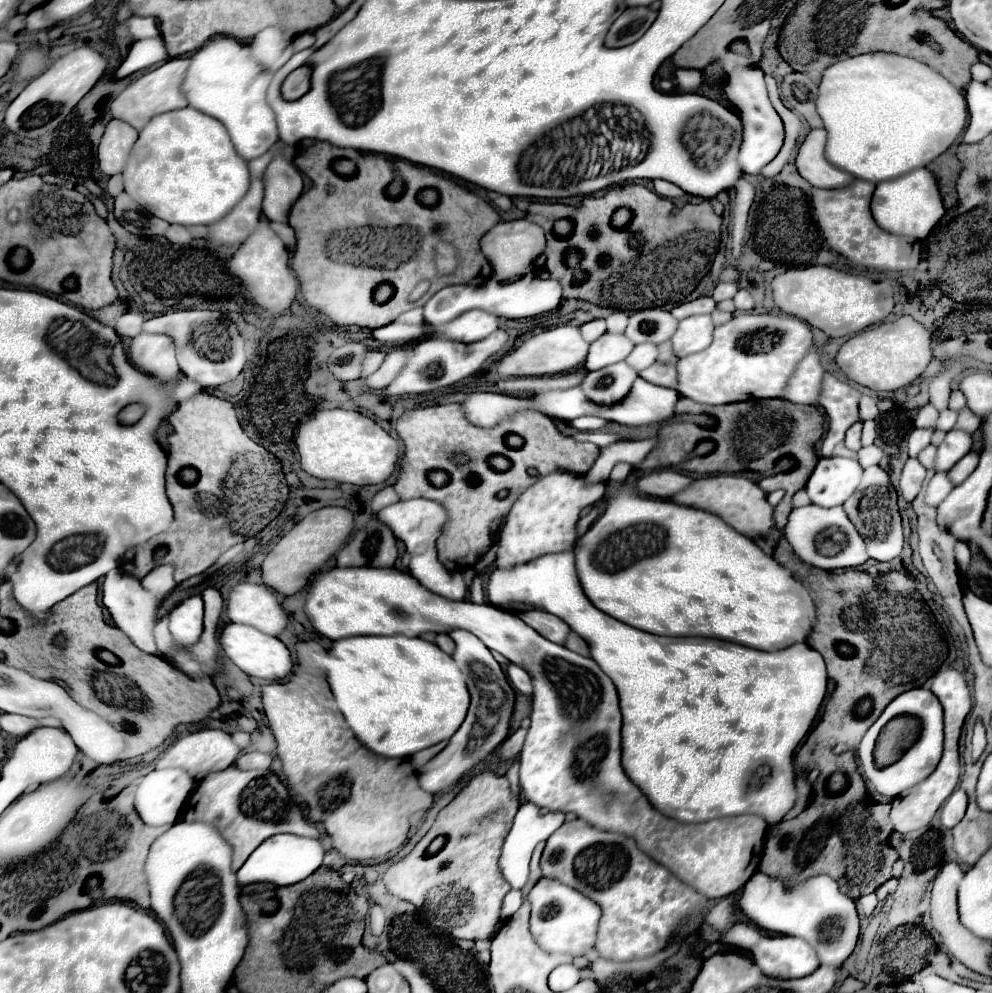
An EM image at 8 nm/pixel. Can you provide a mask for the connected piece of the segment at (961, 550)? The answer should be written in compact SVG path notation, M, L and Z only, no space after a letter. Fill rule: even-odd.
M956 542L956 562L960 568L968 568L970 564L970 550L966 542Z

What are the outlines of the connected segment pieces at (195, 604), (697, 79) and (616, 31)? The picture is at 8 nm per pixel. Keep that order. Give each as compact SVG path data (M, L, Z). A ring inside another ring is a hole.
M190 596L168 614L168 628L178 648L190 648L202 634L204 604L200 596Z
M678 68L676 70L676 82L686 92L696 90L702 84L702 72L700 70L694 70L694 68Z
M646 6L640 8L626 8L608 28L604 44L608 48L622 48L632 42L636 42L648 26L656 20L656 12L652 12Z

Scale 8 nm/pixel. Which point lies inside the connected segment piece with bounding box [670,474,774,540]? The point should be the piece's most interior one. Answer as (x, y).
(740, 502)

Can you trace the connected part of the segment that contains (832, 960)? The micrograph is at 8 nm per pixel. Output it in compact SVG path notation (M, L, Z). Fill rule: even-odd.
M756 872L742 890L740 910L762 930L808 940L816 948L820 964L842 966L858 940L860 928L854 900L842 894L836 880L826 874L786 886L780 878Z

